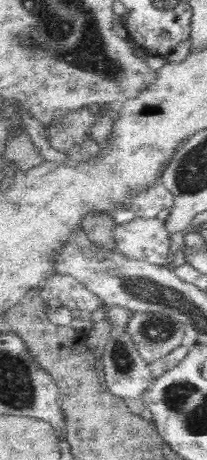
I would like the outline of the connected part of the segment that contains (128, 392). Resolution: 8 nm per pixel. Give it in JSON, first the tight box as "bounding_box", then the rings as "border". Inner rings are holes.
{"bounding_box":[101,301,154,398],"border":[[[101,301],[105,307],[105,320],[111,322],[111,330],[105,347],[103,357],[104,377],[107,388],[120,398],[141,398],[142,394],[147,391],[148,387],[154,381],[152,371],[148,363],[139,353],[137,344],[133,342],[131,334],[127,332],[129,323],[132,319],[132,311],[118,305],[109,305]]]}

